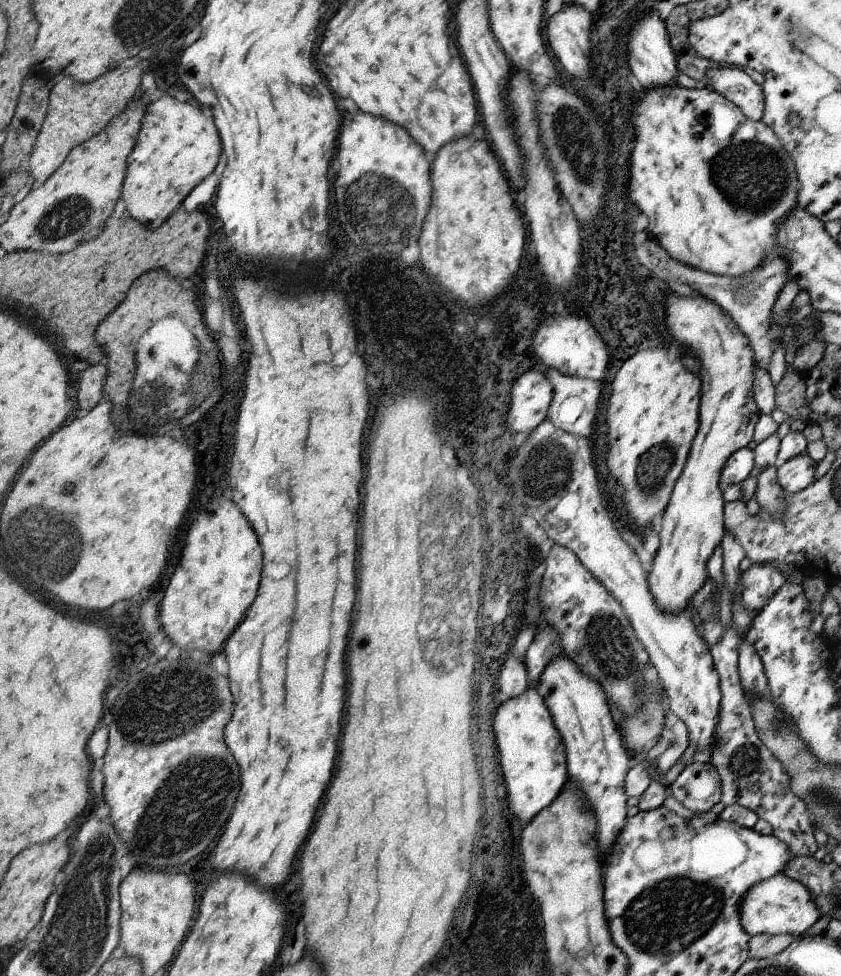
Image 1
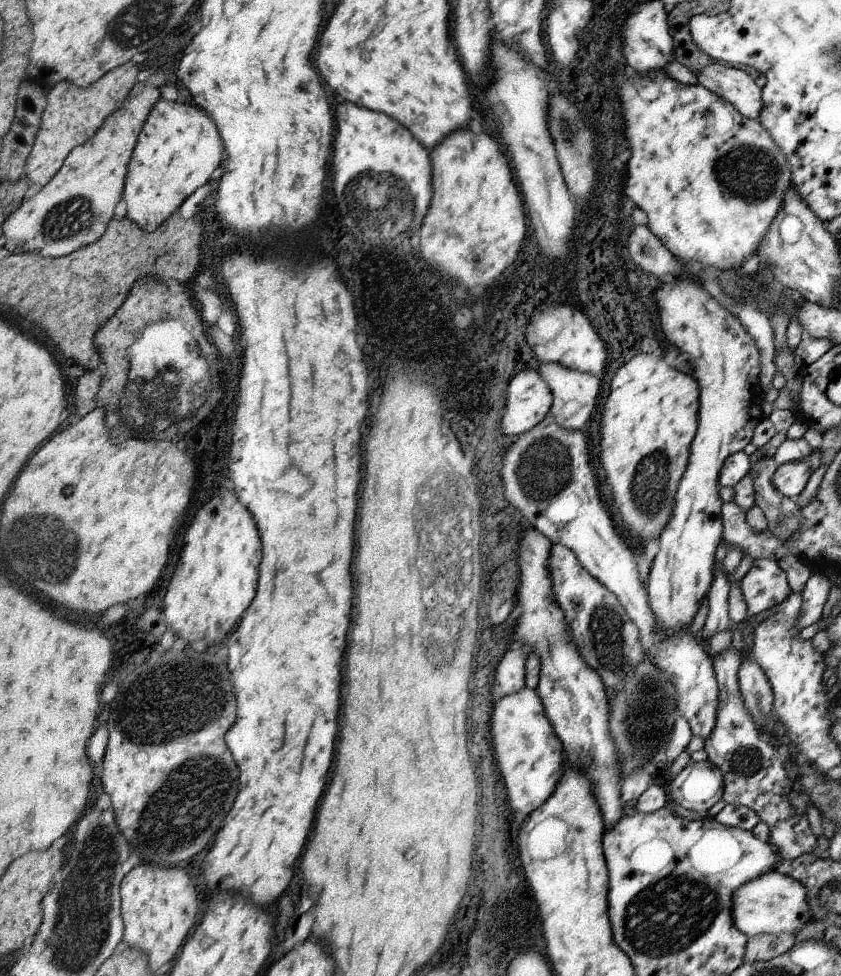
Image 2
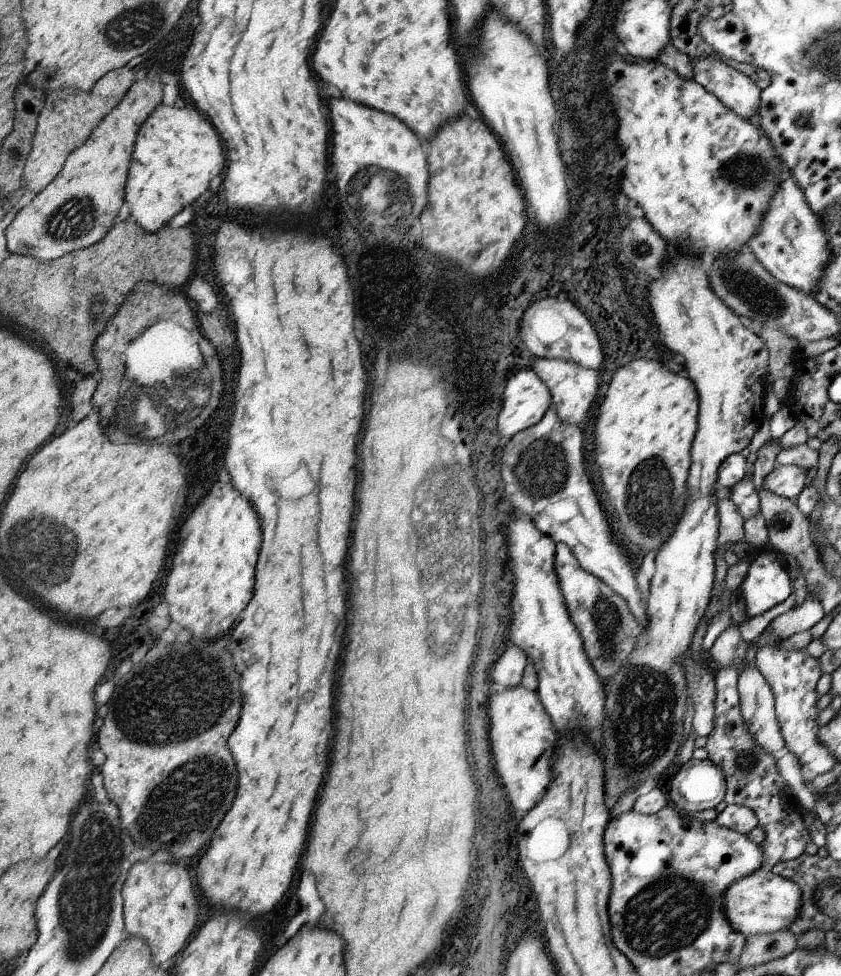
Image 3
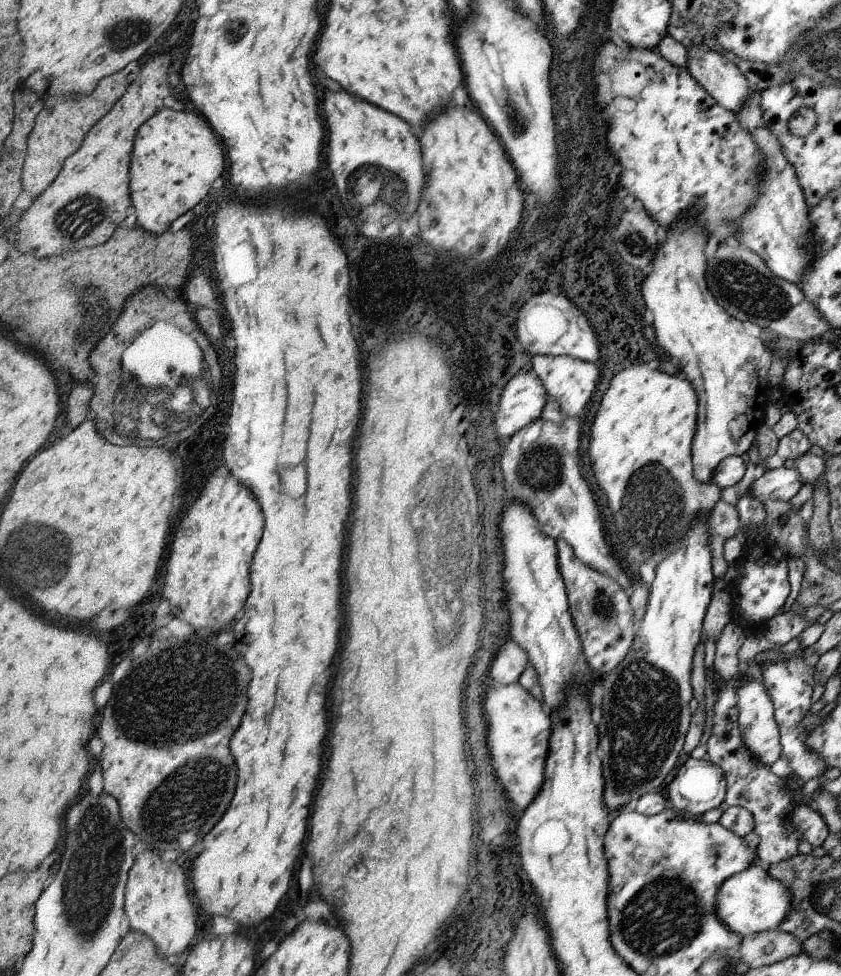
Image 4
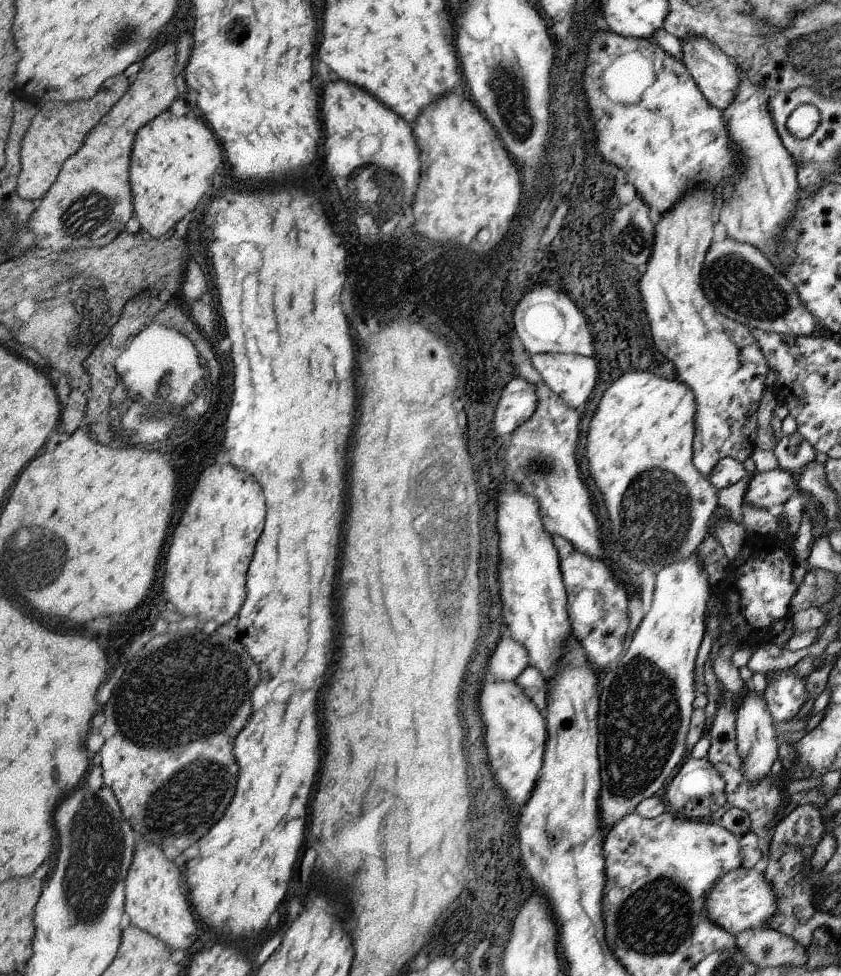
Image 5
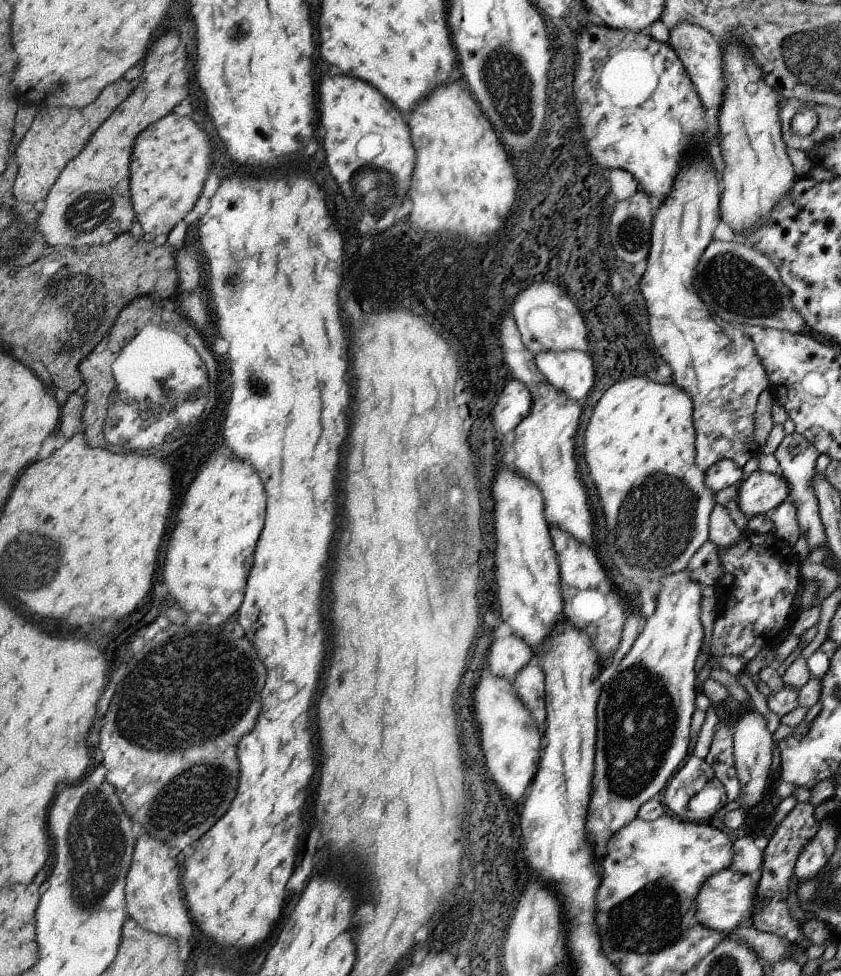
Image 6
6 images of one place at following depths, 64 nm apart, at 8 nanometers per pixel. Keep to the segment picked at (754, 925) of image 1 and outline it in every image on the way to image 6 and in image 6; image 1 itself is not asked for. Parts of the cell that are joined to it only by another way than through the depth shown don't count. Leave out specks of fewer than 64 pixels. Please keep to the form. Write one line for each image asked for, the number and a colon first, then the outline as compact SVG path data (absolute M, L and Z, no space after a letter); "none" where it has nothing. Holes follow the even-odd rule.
2: M773 870L755 880L749 880L741 886L741 890L735 890L731 914L735 928L747 934L749 938L765 934L797 934L807 922L811 922L811 912L805 900L805 888L797 880Z
3: M767 862L761 864L759 870L755 870L751 876L745 876L731 884L725 894L725 918L729 926L735 932L741 932L745 938L749 936L765 936L773 932L787 930L787 926L799 916L799 902L801 902L801 890L795 882L785 880L771 872L771 866Z
4: M765 860L755 862L751 868L747 868L741 874L735 874L731 878L727 878L717 896L715 896L715 910L717 910L717 918L735 934L739 936L755 936L759 932L767 932L767 930L777 930L777 926L783 922L787 910L791 908L791 894L787 888L783 888L783 884L779 884L777 880L773 880L767 874L767 868L771 864L765 864Z
5: M767 862L755 864L753 870L743 870L737 868L735 872L727 872L725 876L717 878L713 884L713 890L707 896L705 908L707 908L707 918L709 922L721 926L729 934L739 934L751 928L761 928L769 922L769 918L775 914L775 908L783 906L781 898L775 894L775 890L765 882L765 872Z
6: M759 868L759 872L755 876L753 874L739 874L739 872L733 872L733 870L721 870L721 872L717 872L717 876L713 876L705 884L705 888L701 888L701 896L695 896L695 902L697 902L695 920L699 920L703 926L707 926L711 930L717 930L719 934L733 934L741 926L741 922L745 918L753 920L753 906L757 906L757 902L759 902L759 896L757 896L759 876L761 876L761 868Z

